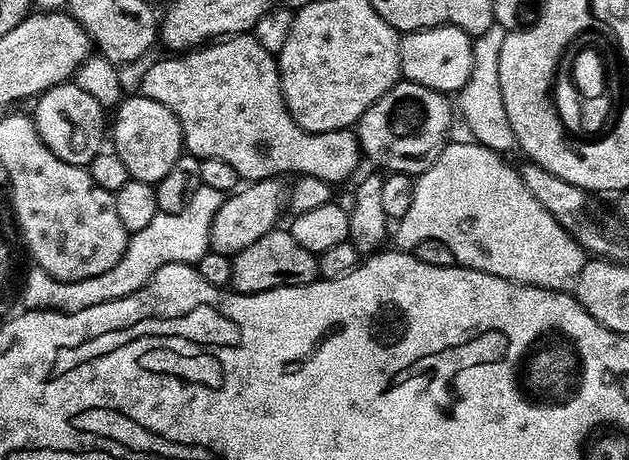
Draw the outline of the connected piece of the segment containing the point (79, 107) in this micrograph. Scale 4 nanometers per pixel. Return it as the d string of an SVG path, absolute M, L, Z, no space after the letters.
M62 83L46 90L36 102L34 119L42 142L66 163L77 166L89 165L91 159L102 148L102 126L104 124L104 108L94 96L80 88L77 83Z

